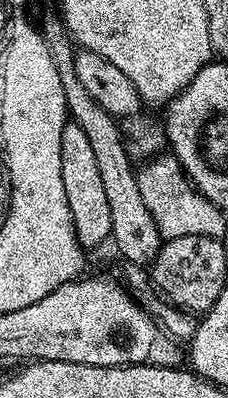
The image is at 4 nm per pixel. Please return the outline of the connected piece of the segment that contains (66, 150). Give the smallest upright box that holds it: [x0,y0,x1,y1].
[59,121,112,248]

